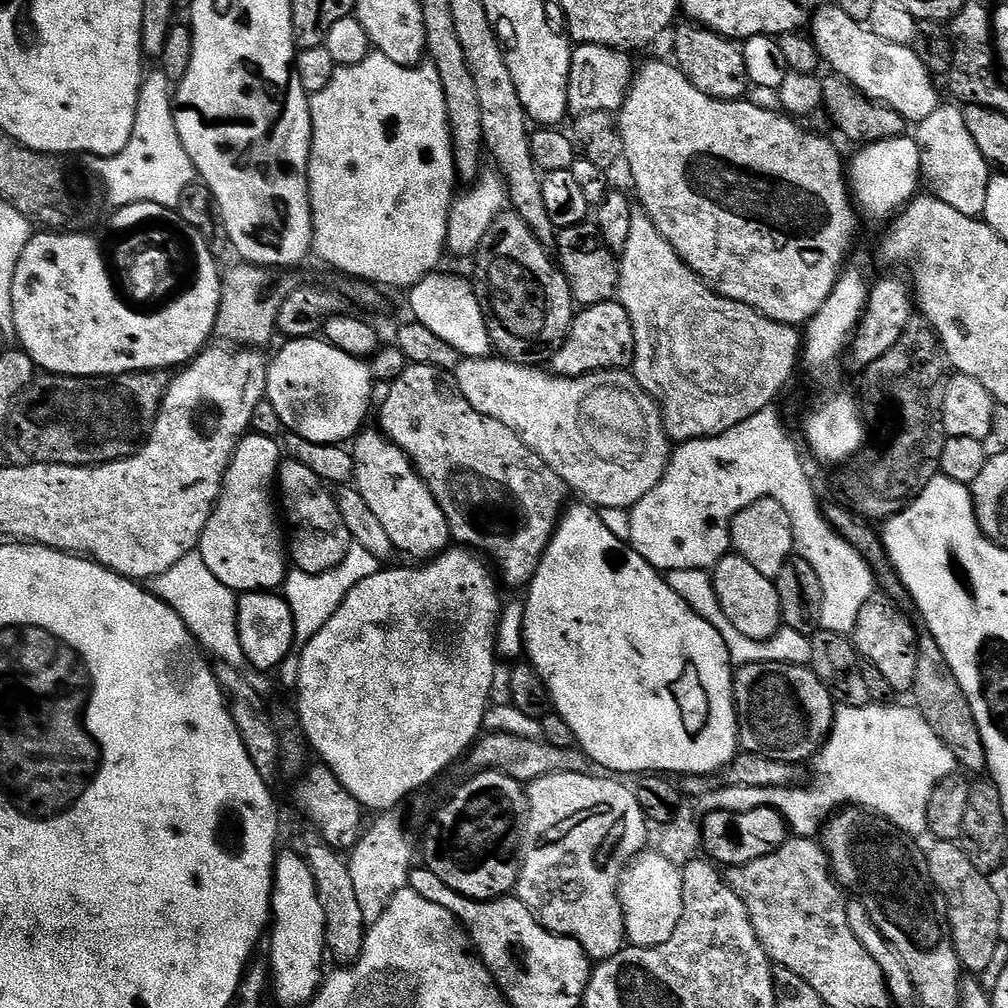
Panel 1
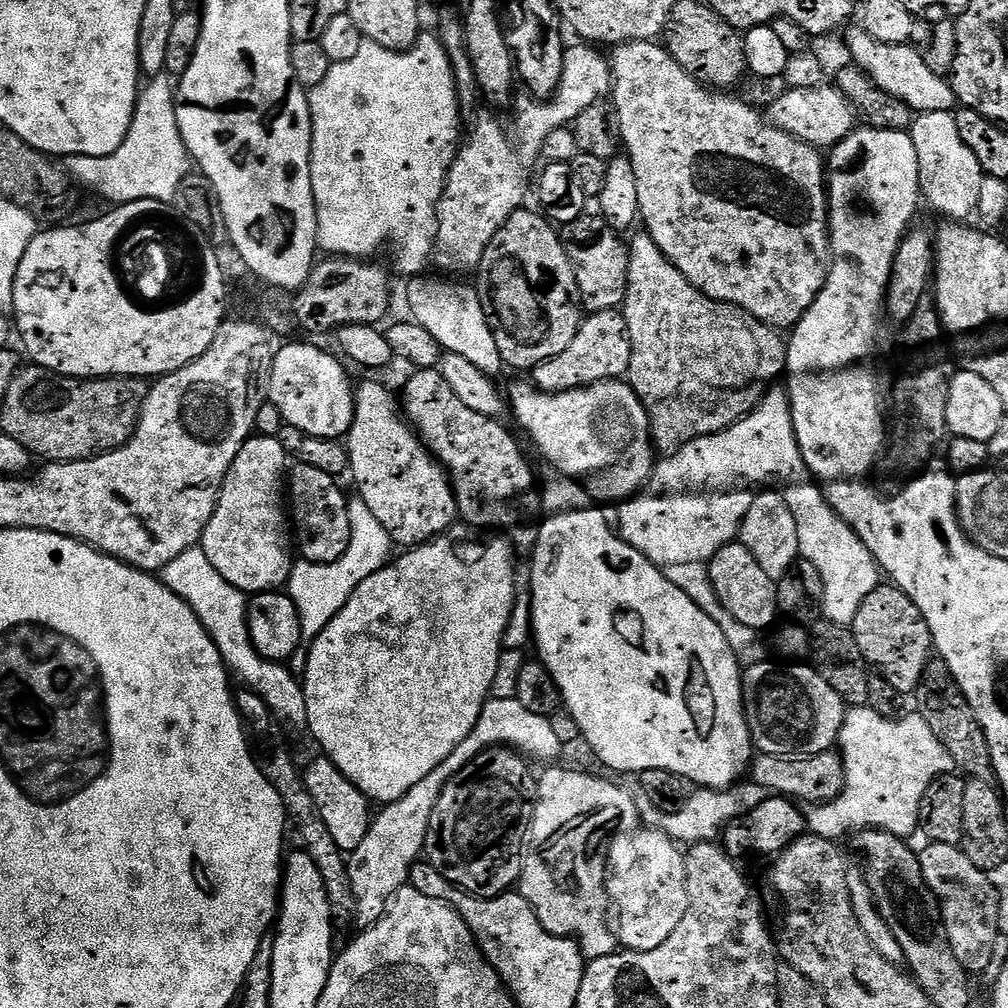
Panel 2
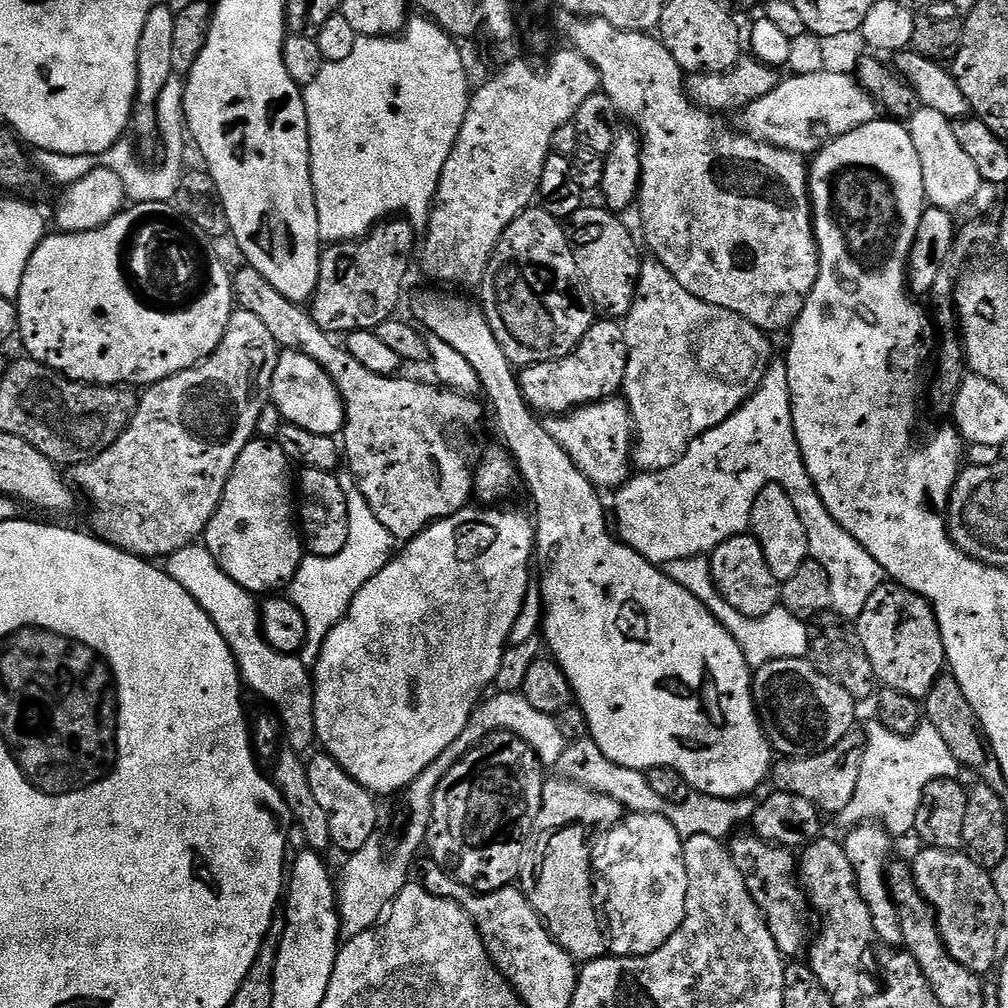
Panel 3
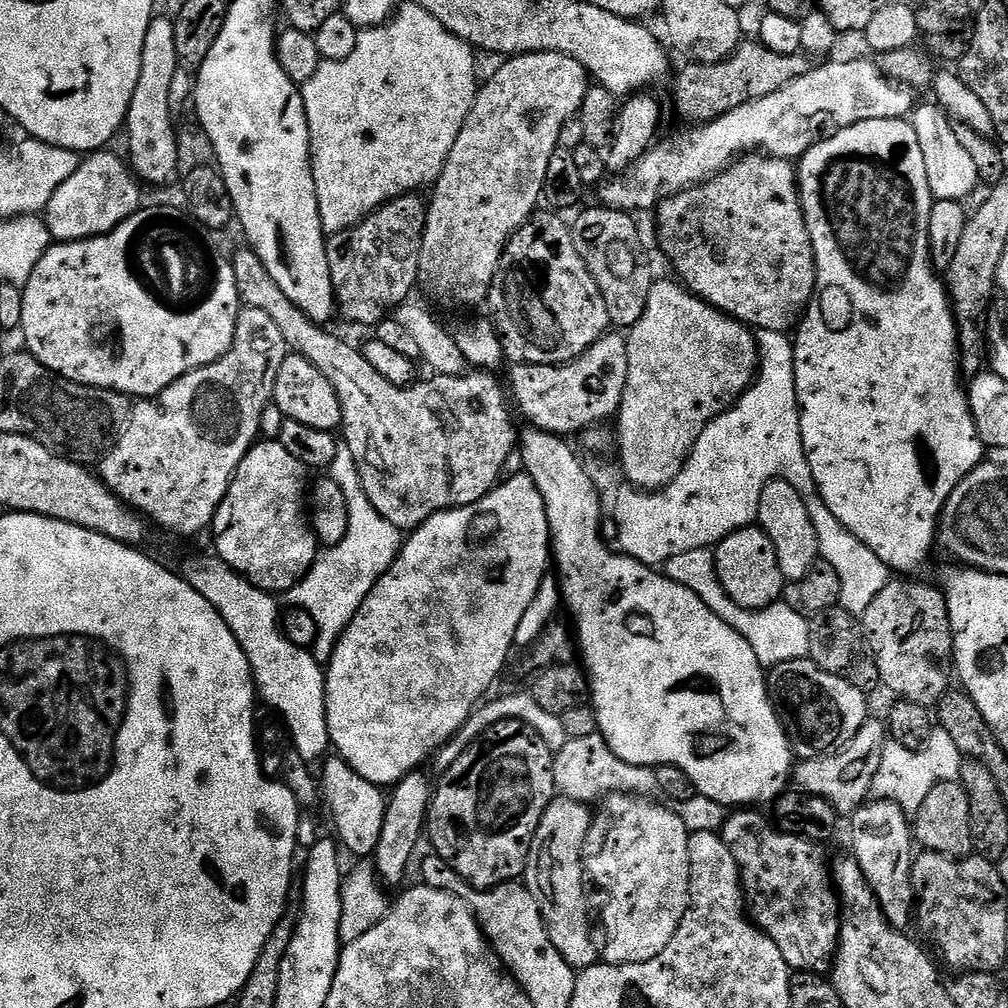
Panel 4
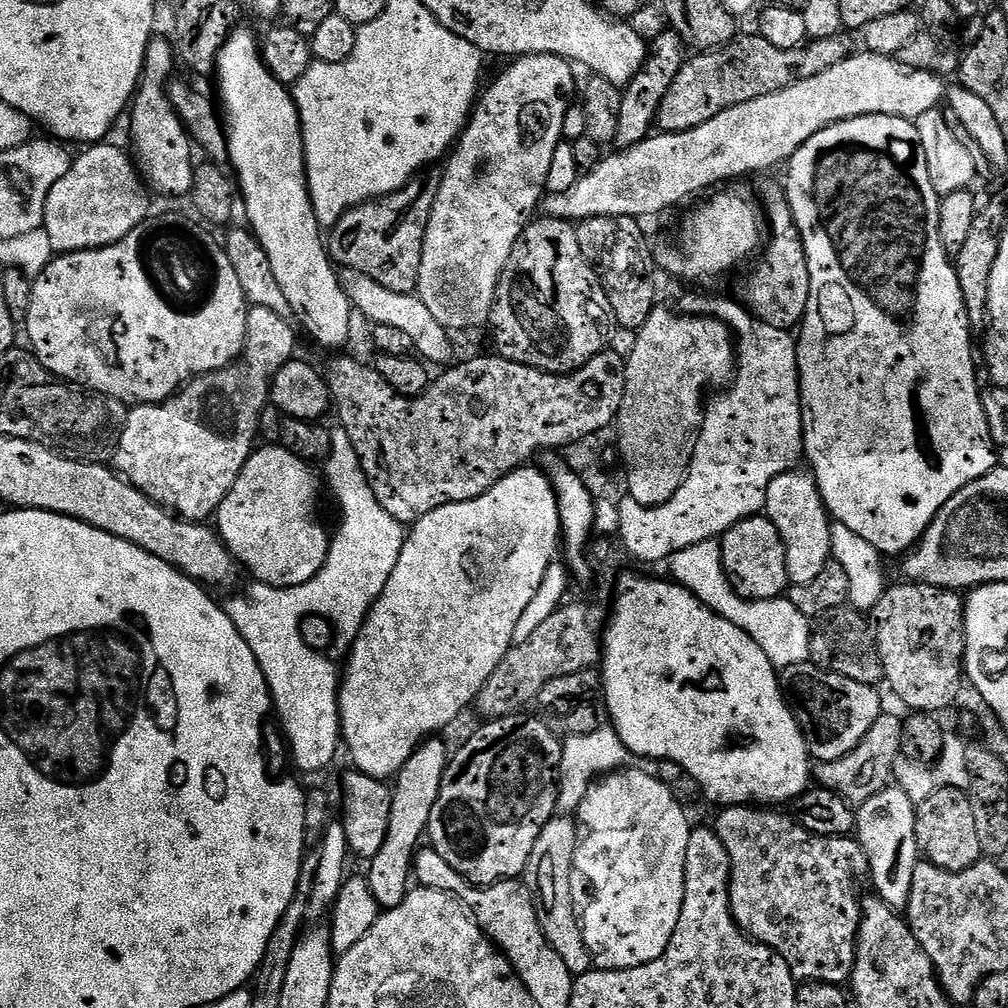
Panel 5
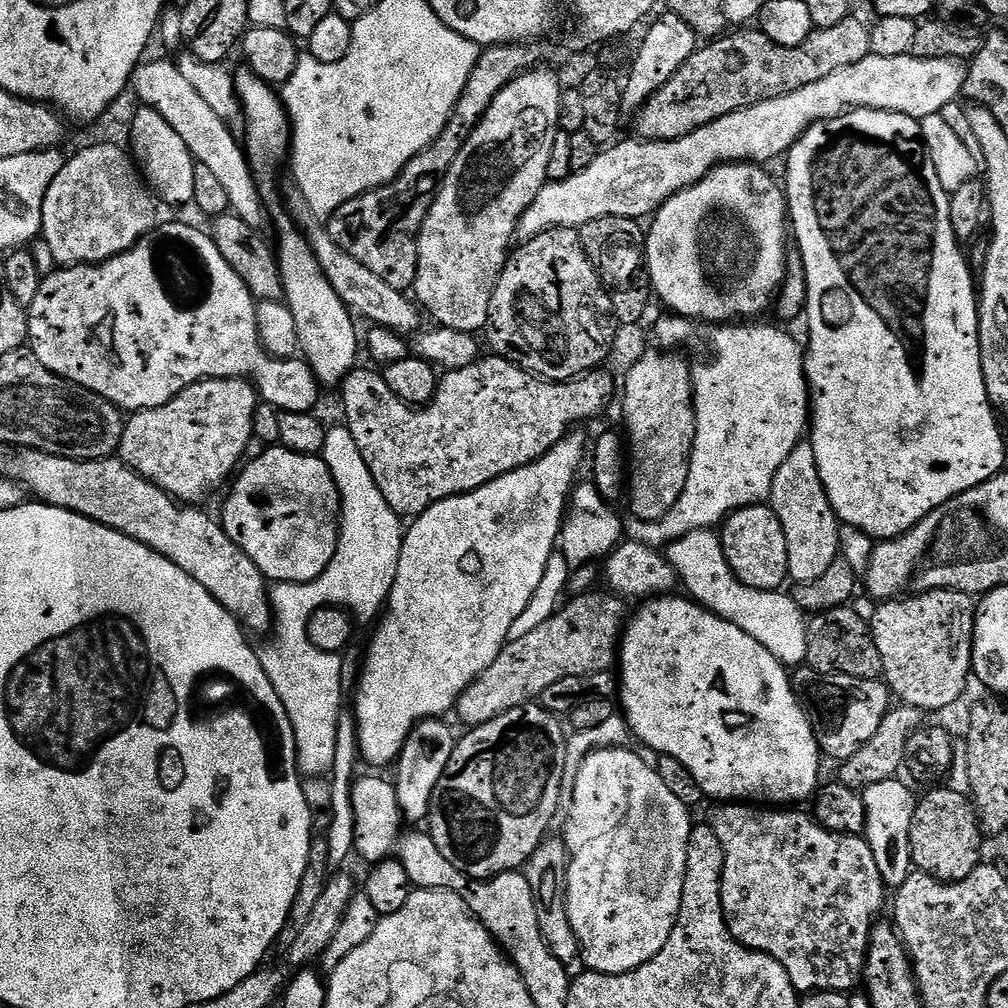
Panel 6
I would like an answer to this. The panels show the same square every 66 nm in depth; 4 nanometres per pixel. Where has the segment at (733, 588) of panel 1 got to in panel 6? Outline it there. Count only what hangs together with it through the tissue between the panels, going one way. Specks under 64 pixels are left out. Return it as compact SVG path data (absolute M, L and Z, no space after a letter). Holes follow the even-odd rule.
M767 503L737 508L724 521L718 535L724 547L726 562L730 562L730 570L734 570L743 584L754 590L775 592L789 583L786 534L782 534L782 522L778 522L778 514L774 514Z

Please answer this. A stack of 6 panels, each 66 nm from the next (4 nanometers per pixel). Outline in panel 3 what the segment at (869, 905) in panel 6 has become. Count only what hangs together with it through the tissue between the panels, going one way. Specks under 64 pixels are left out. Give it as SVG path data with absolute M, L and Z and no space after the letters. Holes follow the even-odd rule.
M752 830L737 831L731 837L730 847L734 866L742 870L742 878L746 878L746 890L750 890L750 898L754 898L754 902L762 910L780 955L785 958L799 957L796 955L800 951L801 955L810 944L810 905L808 895L800 887L797 857L789 849L781 848L779 844L766 842Z

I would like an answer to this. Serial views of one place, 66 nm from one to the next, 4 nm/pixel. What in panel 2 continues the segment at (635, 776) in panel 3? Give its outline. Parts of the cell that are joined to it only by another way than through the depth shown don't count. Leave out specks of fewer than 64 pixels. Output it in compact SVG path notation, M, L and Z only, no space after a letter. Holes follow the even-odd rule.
M737 782L731 788L701 788L689 791L684 798L684 805L676 812L658 810L650 798L640 794L635 797L636 815L647 827L665 832L677 845L691 846L715 841L729 824L738 818L750 814L760 805L762 790L751 782Z

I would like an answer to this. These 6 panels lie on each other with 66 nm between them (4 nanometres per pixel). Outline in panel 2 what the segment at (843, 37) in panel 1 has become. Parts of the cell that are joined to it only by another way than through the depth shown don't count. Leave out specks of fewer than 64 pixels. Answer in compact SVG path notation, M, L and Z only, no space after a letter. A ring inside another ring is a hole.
M860 26L846 36L846 43L852 55L852 64L866 72L883 92L910 106L913 113L952 112L957 107L951 83L945 77L934 74L934 70L922 62L918 50L911 43L883 44L870 38L870 34Z

